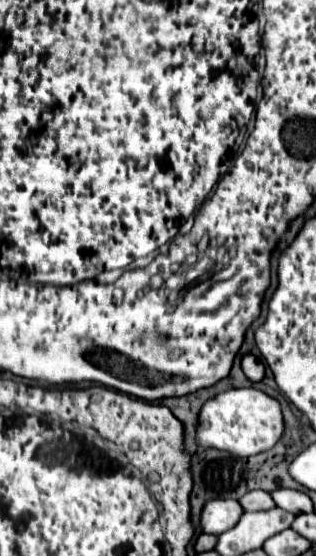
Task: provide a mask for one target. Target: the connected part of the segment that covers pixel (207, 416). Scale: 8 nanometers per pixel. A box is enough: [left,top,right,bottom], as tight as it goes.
[197,388,283,456]

